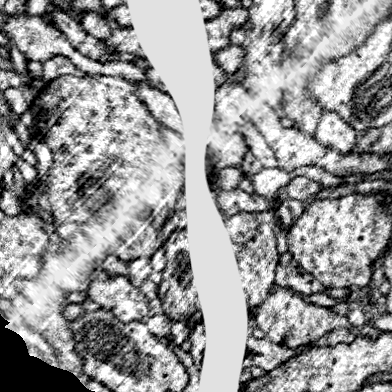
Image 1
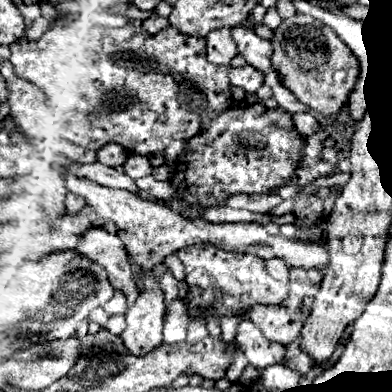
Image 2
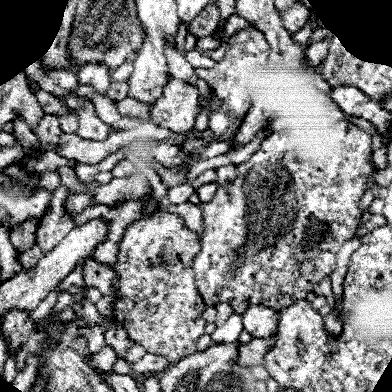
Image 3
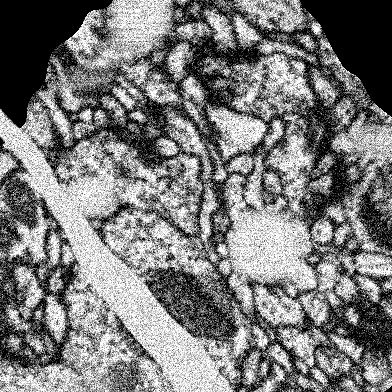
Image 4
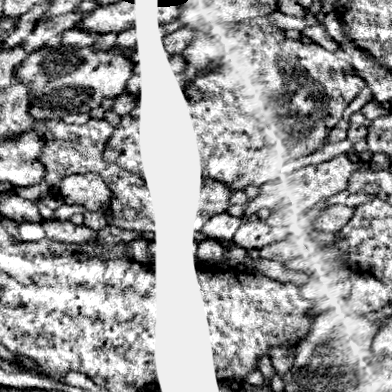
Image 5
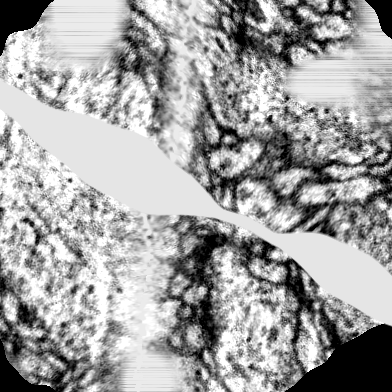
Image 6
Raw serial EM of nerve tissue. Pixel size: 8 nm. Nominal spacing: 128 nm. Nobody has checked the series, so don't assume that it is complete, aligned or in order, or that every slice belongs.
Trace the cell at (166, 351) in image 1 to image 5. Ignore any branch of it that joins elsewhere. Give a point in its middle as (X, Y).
(70, 79)

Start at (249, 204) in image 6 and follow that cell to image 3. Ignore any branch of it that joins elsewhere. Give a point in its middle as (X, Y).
(234, 78)

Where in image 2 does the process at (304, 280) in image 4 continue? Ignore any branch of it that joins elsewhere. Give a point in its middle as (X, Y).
(107, 251)

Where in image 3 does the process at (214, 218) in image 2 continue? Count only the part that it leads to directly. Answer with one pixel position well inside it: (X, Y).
(41, 312)

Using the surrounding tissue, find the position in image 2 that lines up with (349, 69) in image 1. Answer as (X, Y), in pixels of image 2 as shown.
(51, 269)

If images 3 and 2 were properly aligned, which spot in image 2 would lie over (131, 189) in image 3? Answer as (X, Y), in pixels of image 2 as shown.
(181, 232)

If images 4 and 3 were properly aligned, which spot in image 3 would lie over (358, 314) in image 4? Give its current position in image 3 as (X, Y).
(215, 31)

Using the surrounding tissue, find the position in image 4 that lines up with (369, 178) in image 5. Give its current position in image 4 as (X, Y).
(297, 342)

